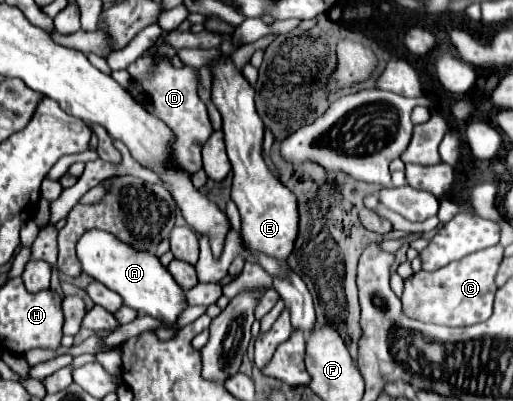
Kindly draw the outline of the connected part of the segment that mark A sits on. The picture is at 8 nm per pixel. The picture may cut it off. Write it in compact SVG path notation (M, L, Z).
M87 231L77 243L77 257L81 261L83 273L119 293L127 307L139 311L139 315L151 315L163 323L175 325L181 313L187 309L185 291L177 285L167 267L163 267L155 255L137 251L107 231Z

